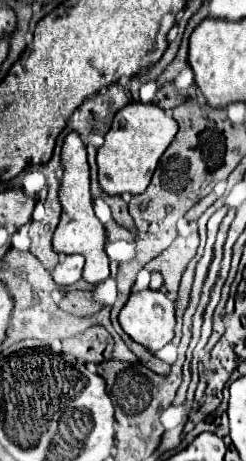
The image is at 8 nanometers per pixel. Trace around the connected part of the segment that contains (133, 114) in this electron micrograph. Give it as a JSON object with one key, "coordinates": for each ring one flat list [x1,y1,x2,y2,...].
{"coordinates":[[130,102,112,122,112,128,104,136,104,144,98,148,98,182,106,194,142,194,152,180,160,156,170,146,178,132,178,122,156,104]]}

